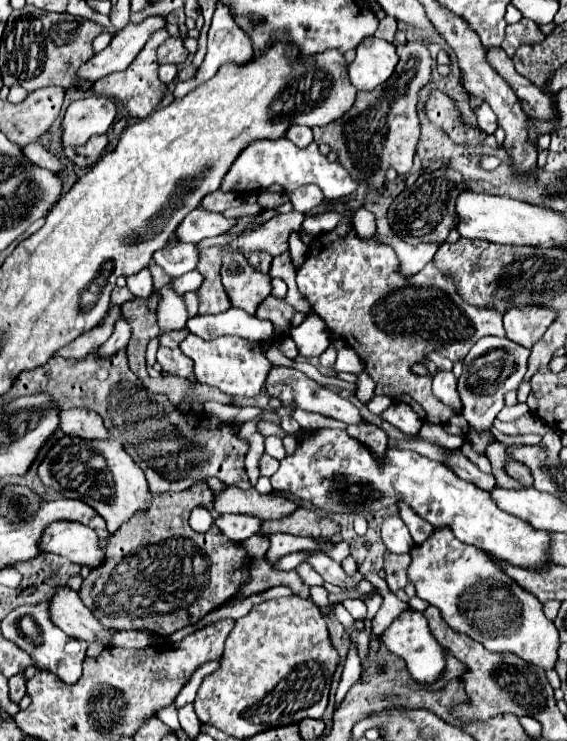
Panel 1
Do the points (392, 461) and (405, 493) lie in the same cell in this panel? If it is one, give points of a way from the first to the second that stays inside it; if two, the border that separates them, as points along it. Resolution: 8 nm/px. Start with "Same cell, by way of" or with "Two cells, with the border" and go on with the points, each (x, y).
Same cell, by way of (408, 466)

